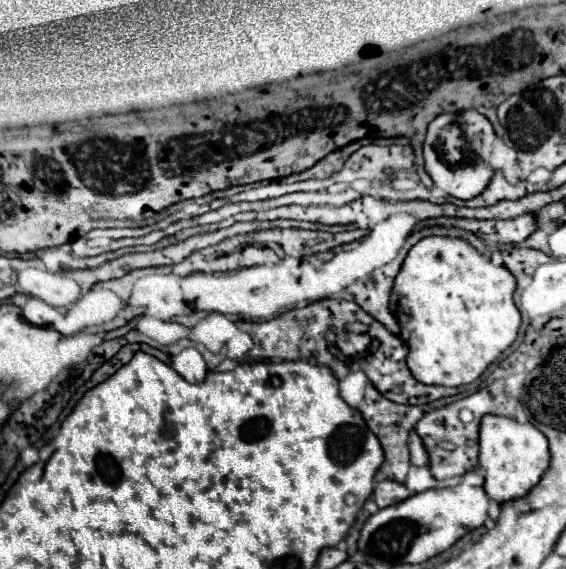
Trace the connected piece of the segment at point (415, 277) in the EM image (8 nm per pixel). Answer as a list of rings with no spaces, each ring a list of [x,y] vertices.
[[[430,236],[422,238],[408,252],[396,280],[390,298],[390,310],[398,324],[410,332],[408,338],[408,368],[412,376],[422,384],[438,386],[462,386],[474,382],[518,336],[522,316],[512,300],[516,290],[516,278],[504,270],[504,266],[494,266],[488,256],[480,254],[466,240]]]

